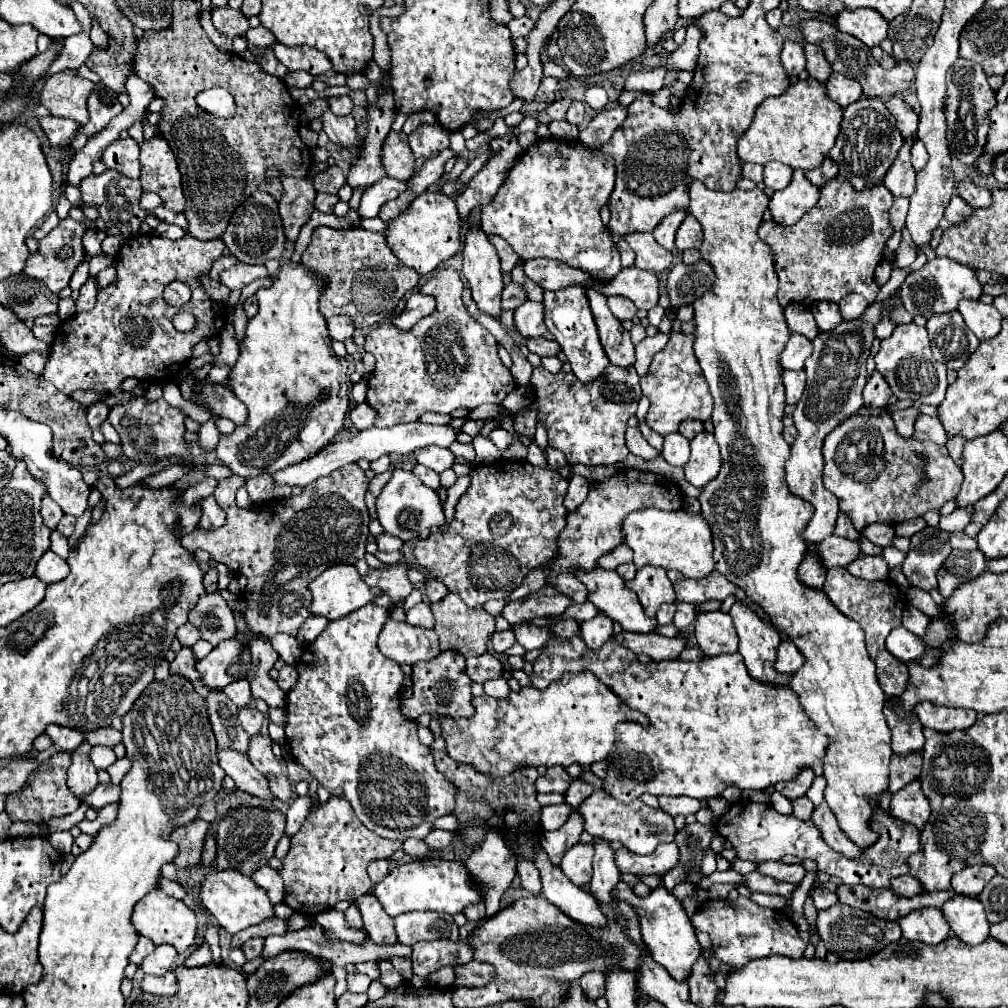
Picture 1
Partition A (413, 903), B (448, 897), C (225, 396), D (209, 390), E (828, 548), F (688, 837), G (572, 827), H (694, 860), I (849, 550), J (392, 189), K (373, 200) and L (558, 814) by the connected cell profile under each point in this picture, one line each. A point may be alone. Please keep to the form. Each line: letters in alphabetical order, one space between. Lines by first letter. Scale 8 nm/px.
A B
C D
E I
F H
G
J K
L

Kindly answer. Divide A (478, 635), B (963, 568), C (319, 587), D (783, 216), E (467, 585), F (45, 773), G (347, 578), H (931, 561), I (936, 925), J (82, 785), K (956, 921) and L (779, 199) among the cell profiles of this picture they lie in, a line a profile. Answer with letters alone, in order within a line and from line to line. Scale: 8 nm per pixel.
A
B
C G
D L
E
F
H
I
J
K

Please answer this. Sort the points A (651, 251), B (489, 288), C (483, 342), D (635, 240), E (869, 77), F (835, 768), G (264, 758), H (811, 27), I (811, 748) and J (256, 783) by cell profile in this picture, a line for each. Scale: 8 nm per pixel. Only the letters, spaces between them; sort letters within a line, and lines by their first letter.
A D
B
C
E H
F
G
I
J

